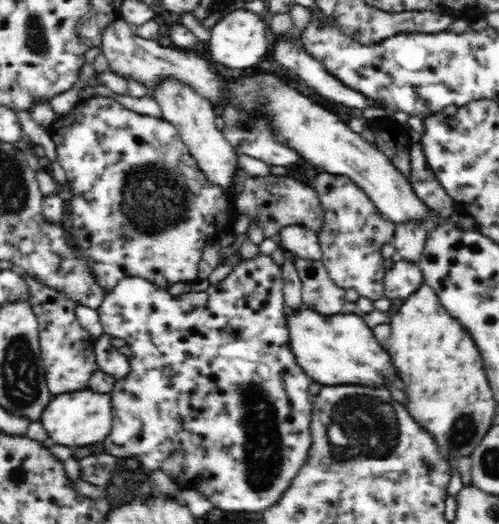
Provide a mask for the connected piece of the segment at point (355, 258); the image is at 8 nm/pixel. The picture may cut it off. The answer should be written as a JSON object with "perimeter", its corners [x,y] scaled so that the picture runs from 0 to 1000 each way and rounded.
{"perimeter":[[[647,326],[625,340],[617,351],[639,365],[639,380],[651,401],[649,435],[635,447],[645,479],[643,500],[651,506],[657,525],[675,546],[687,552],[711,552],[723,567],[735,567],[749,574],[768,569],[770,527],[776,511],[768,506],[774,494],[768,492],[764,475],[776,462],[786,464],[790,458],[792,427],[778,422],[733,370],[695,338]]]}

